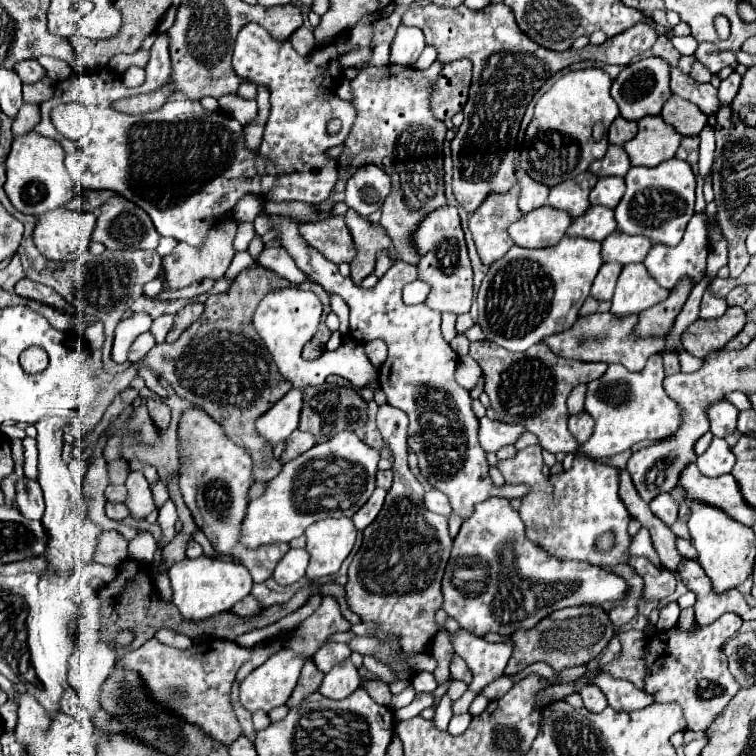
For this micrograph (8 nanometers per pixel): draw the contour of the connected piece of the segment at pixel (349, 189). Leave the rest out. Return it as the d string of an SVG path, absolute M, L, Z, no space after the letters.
M376 165L360 167L346 183L346 205L358 215L368 217L382 209L382 201L390 193L390 177Z

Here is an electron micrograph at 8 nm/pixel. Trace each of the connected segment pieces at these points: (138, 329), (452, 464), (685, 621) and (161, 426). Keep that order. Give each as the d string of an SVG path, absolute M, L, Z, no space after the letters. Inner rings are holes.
M146 313L124 317L116 331L114 331L114 345L112 345L112 361L124 363L128 359L128 349L134 343L134 339L146 331L150 331L152 319Z
M270 217L270 223L280 229L280 243L296 261L298 269L314 283L322 285L326 293L340 295L346 301L350 307L350 335L354 340L364 344L382 339L388 343L388 359L378 369L380 387L388 395L388 403L408 415L408 445L418 455L418 467L434 489L450 497L454 513L466 519L472 515L478 501L494 495L522 499L530 493L530 487L526 485L504 483L498 487L490 479L486 453L478 445L478 419L472 413L472 399L454 379L458 355L442 339L440 313L430 307L408 307L402 303L402 287L418 279L416 265L396 261L372 289L364 289L354 285L350 277L342 277L334 263L326 261L314 247L306 245L298 235L298 223L286 217Z
M684 609L678 619L678 627L656 633L644 647L646 661L646 693L654 695L658 703L680 703L684 717L692 731L706 731L712 721L722 715L730 699L740 691L738 681L730 675L722 643L738 633L742 619L734 613L722 615L718 621L706 627L698 627L694 609ZM672 637L672 659L666 657L666 645Z
M148 399L146 405L154 424L161 432L164 432L168 428L171 420L169 407L167 406L166 409L166 405L164 403L160 400L153 399Z

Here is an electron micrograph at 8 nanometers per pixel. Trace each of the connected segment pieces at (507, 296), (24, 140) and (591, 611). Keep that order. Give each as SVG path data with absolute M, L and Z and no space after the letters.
M562 237L554 247L546 249L524 249L514 245L502 259L498 259L482 279L478 291L478 325L484 329L488 341L508 349L508 351L526 351L532 345L540 343L542 337L570 329L578 319L578 309L590 293L592 281L602 267L600 243L592 239Z
M38 133L14 137L12 151L6 157L6 173L8 179L4 183L4 191L12 205L26 215L38 217L46 211L58 209L74 195L74 181L64 165L64 149L54 139L42 137Z
M568 607L562 611L554 611L544 617L534 629L518 629L518 633L510 637L514 643L514 651L504 669L504 675L514 675L536 661L548 663L556 671L586 665L600 655L600 651L608 645L612 637L612 621L608 613L600 607Z

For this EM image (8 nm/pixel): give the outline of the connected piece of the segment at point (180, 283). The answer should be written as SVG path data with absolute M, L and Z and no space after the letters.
M226 221L226 223L220 223L214 229L210 229L208 239L206 239L206 247L202 247L202 249L196 249L196 247L186 245L186 243L178 243L176 249L162 259L162 265L166 269L168 287L170 289L182 289L186 285L200 281L200 279L206 279L206 277L220 279L224 275L224 271L228 269L234 253L236 253L234 249L230 249L230 241L234 241L234 235L236 235L236 223Z

